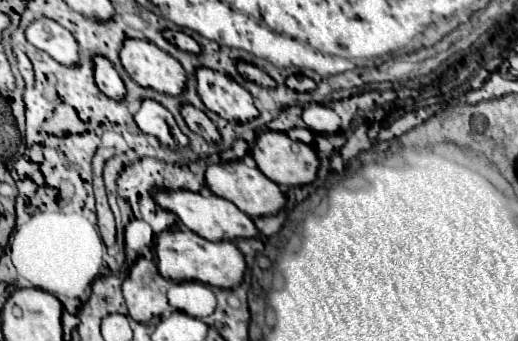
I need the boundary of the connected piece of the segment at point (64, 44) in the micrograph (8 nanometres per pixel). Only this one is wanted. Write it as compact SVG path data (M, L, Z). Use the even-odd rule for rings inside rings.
M52 19L34 21L26 29L26 39L62 65L76 65L80 61L80 47L76 37Z

